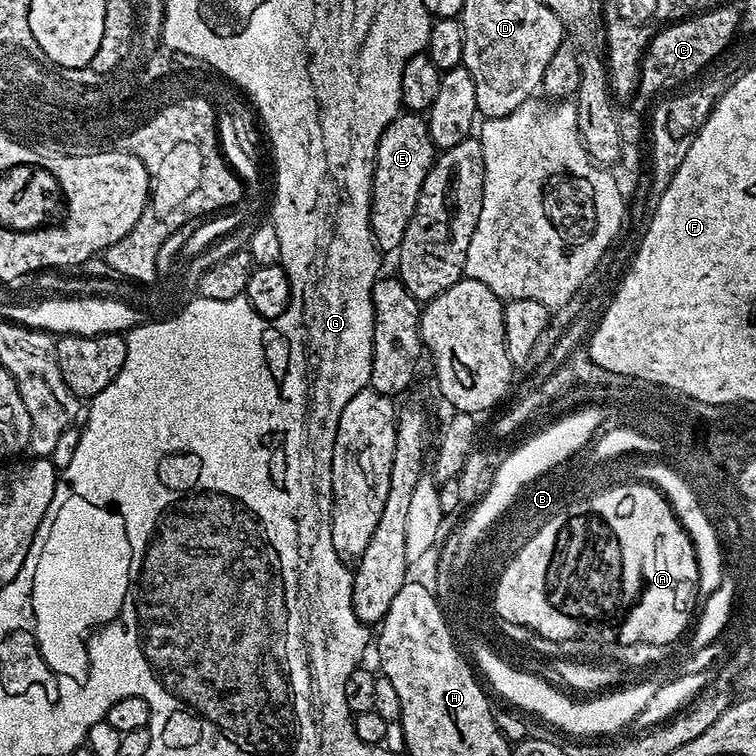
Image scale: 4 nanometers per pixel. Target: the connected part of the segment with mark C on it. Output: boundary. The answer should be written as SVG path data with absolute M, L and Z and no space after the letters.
M721 3L715 8L689 16L687 20L669 23L660 33L653 35L648 42L648 50L644 61L640 63L640 84L636 87L636 95L632 97L625 112L619 113L620 121L620 162L619 167L625 168L630 175L640 172L640 135L646 132L646 113L653 103L652 95L663 90L667 84L676 84L679 80L688 80L696 76L715 56L720 56L728 48L728 43L742 28L742 12L739 7Z

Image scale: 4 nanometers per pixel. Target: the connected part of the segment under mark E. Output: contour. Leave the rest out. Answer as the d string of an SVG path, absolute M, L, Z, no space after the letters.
M405 111L386 126L378 142L372 179L372 237L381 253L395 253L399 249L402 234L410 226L410 214L414 214L418 202L418 190L422 190L422 182L426 182L426 174L437 155L438 149L432 143L428 121L423 115Z

